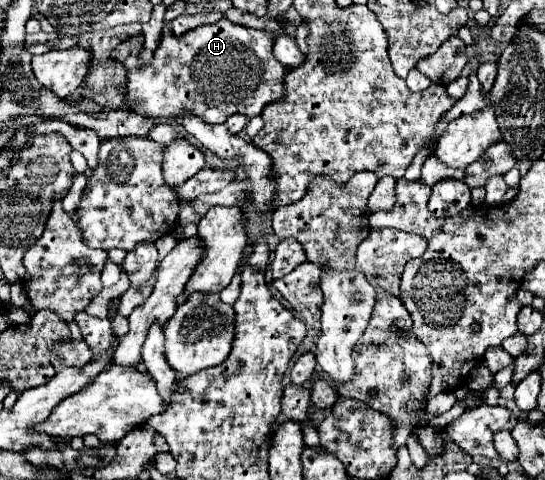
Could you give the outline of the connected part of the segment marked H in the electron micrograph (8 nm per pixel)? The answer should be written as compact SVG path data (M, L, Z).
M222 17L216 25L204 25L192 29L180 37L172 35L168 27L164 27L162 41L154 53L154 59L148 65L138 63L138 37L128 37L124 43L114 49L114 57L126 65L126 101L124 107L130 111L144 115L144 117L174 117L182 109L192 111L200 119L210 125L224 123L228 115L242 113L242 115L260 115L262 109L274 101L284 99L284 77L286 67L274 59L274 33L256 31L242 25L236 25Z

